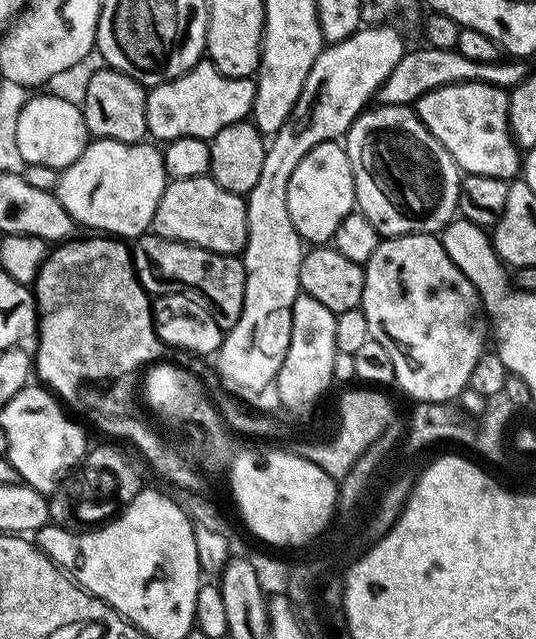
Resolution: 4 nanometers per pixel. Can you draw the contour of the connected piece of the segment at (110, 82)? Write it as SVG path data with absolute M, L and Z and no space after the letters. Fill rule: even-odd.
M100 68L85 86L85 99L79 105L85 116L85 127L94 139L140 142L149 133L147 128L146 87L118 70Z

